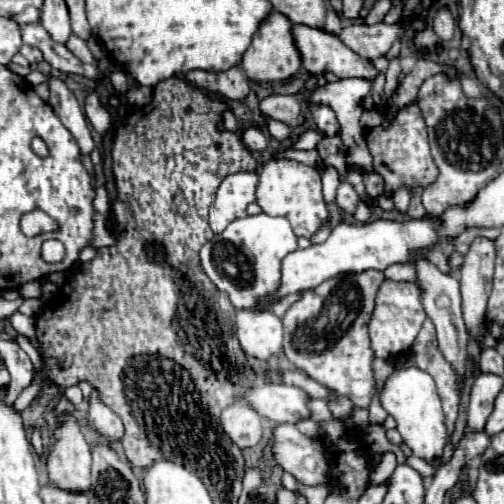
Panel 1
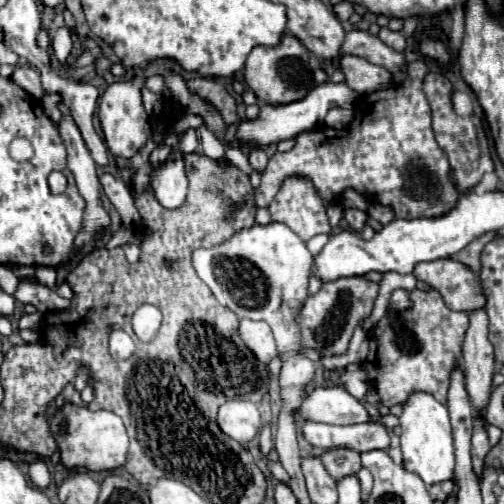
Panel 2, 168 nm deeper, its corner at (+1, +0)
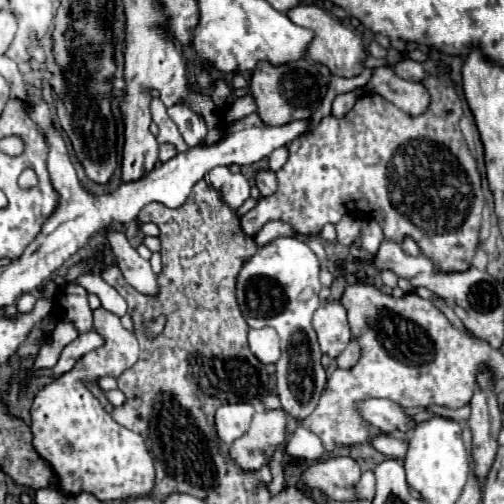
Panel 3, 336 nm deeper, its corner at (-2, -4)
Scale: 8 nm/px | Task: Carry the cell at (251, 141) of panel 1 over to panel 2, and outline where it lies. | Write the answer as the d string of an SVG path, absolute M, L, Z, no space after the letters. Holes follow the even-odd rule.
M254 147L252 151L250 151L250 165L252 165L252 169L254 171L258 171L258 173L262 173L264 171L264 167L266 167L266 163L268 163L268 157L266 157L266 153L260 149L260 147Z

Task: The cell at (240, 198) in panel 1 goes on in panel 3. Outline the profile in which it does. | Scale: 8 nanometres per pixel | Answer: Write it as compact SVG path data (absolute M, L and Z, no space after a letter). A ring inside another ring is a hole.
M431 77L431 103L427 111L417 117L403 113L381 95L371 93L357 99L355 107L343 119L325 115L313 131L289 145L289 159L277 171L277 191L269 197L261 197L259 205L241 217L243 231L255 235L267 221L283 219L291 223L299 235L319 235L323 225L339 223L339 219L347 215L349 205L349 213L363 209L365 219L375 219L387 239L399 243L403 235L411 235L413 239L419 239L423 255L431 255L431 259L443 263L447 271L463 271L463 267L469 267L477 249L483 191L475 159L459 131L461 113L463 109L457 91Z

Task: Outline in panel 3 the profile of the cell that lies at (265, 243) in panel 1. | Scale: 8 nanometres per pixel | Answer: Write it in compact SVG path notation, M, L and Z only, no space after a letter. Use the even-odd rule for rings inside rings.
M277 237L275 241L257 247L255 255L249 257L237 275L237 303L249 327L273 327L281 339L281 357L277 361L277 395L281 399L281 409L293 419L305 419L313 413L323 389L325 389L325 369L321 365L321 351L311 327L311 317L319 307L319 261L313 251L297 237Z

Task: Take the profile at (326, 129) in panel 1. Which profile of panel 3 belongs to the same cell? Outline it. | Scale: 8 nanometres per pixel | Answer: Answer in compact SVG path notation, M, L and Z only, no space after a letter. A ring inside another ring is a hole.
M357 89L357 91L351 91L351 93L343 93L343 95L337 95L335 97L335 101L333 101L333 109L331 109L331 115L333 117L337 117L337 119L341 119L341 117L345 117L345 113L355 105L355 101L357 101L357 95L355 93L363 93L361 89Z

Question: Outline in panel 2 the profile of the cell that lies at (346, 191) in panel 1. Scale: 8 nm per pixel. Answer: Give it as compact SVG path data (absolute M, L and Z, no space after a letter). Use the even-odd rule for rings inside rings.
M348 209L348 211L344 211L344 219L348 221L350 229L360 233L368 221L368 215L364 211L358 211L358 209Z

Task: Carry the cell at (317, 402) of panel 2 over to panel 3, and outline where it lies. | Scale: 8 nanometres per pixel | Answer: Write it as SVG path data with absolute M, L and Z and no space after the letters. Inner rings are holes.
M365 399L357 403L359 415L373 427L383 433L407 431L413 427L411 417L403 413L401 405L391 403L389 399Z

